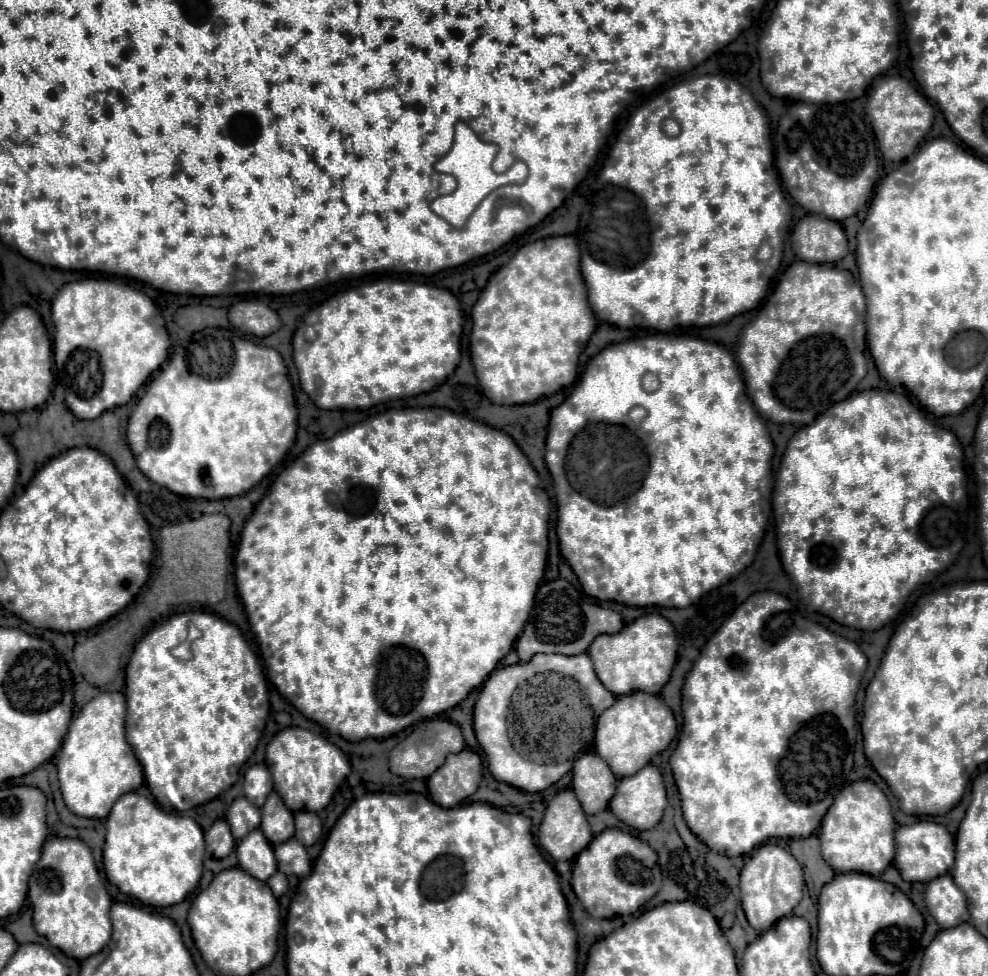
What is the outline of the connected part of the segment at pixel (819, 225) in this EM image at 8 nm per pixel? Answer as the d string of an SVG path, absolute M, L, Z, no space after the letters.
M819 214L801 218L791 234L793 252L807 262L837 262L847 254L847 238L843 228Z

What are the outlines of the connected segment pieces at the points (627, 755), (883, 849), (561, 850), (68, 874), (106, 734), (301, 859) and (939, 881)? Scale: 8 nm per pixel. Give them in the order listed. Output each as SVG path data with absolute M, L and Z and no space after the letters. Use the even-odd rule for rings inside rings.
M633 692L619 696L607 712L597 718L595 730L595 750L609 764L617 778L631 776L639 768L647 766L649 760L663 752L677 734L677 724L673 712L665 706L663 698L647 692Z
M857 780L855 784L847 784L843 792L839 792L839 796L835 798L835 804L831 804L831 808L827 810L827 816L823 818L823 824L819 828L823 860L835 872L861 872L861 874L879 876L893 862L893 856L895 856L893 832L895 832L895 820L893 820L887 796L877 788L875 782Z
M561 790L553 796L553 800L547 804L545 816L539 824L539 834L537 840L541 844L541 848L545 848L555 860L573 860L589 842L591 842L593 834L591 828L587 824L587 816L579 806L579 800L575 798L573 790Z
M51 838L29 878L33 926L63 954L85 960L103 950L111 938L111 898L97 872L91 848L79 838Z
M101 692L71 720L63 746L55 754L63 800L77 816L103 820L119 796L137 790L143 782L143 770L125 740L125 708L123 692Z
M295 838L275 846L275 858L277 858L279 872L283 874L307 876L311 872L311 860L307 856L307 850Z
M943 874L925 888L925 904L941 928L953 928L969 920L969 910L963 892L955 886L949 874Z

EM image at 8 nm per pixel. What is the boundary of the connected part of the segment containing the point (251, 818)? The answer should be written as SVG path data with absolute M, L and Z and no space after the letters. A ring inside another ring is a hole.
M237 798L233 800L229 812L227 812L227 822L231 826L233 836L239 840L243 838L247 832L259 828L261 824L261 810L255 808L247 798Z

